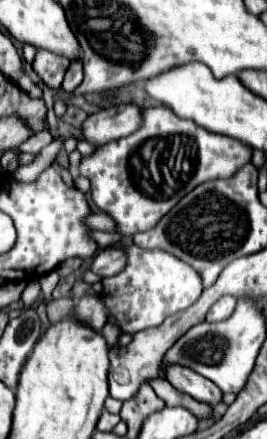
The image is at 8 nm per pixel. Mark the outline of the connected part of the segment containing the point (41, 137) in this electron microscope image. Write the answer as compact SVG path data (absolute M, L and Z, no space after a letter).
M41 130L41 132L35 132L31 138L27 138L19 150L21 152L31 152L31 154L39 154L47 144L53 142L53 136L47 132L47 130Z

